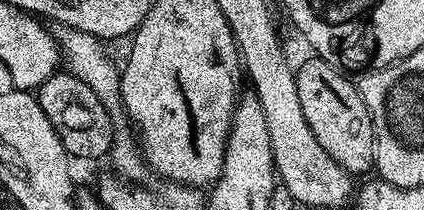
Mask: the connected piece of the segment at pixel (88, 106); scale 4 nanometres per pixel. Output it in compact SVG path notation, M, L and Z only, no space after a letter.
M57 71L40 84L38 100L69 155L73 158L109 156L114 144L114 118L108 114L106 107L102 107L102 99L98 99L98 95L94 95L82 79L67 71Z

